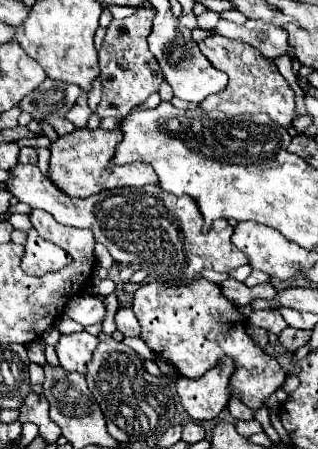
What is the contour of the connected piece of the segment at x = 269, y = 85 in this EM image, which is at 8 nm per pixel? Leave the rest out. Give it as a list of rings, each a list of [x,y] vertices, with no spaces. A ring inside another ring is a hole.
[[[221,35],[205,37],[199,43],[203,55],[223,73],[229,75],[229,83],[221,93],[209,95],[203,103],[203,111],[221,111],[227,117],[237,117],[243,113],[267,113],[273,123],[281,125],[283,129],[291,127],[293,115],[295,115],[295,101],[293,101],[293,89],[285,81],[285,77],[279,73],[277,65],[269,59],[263,59],[255,47],[237,41],[237,39],[227,39]]]

